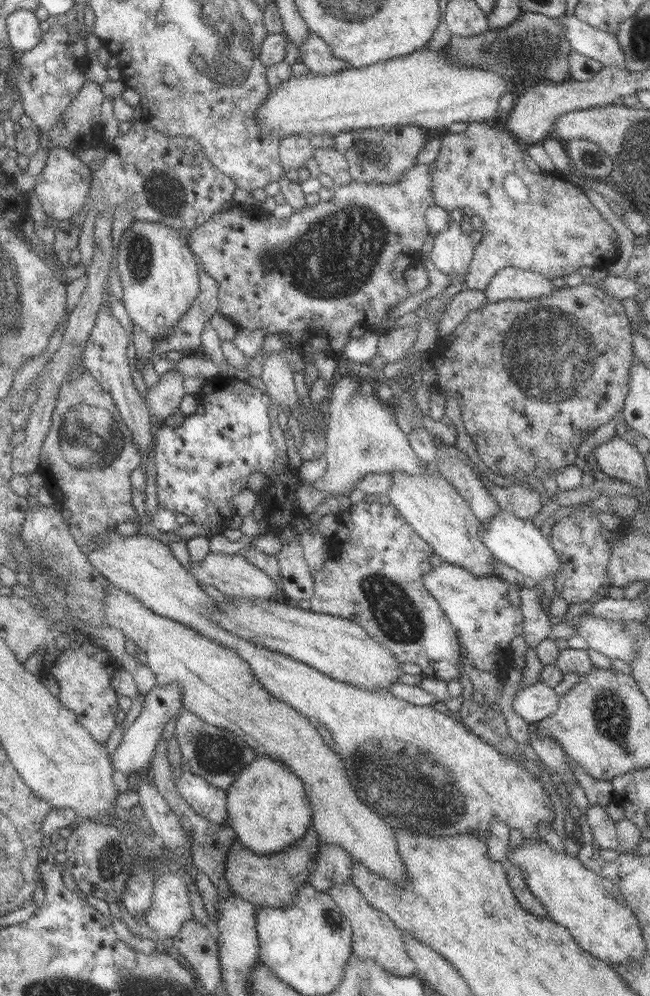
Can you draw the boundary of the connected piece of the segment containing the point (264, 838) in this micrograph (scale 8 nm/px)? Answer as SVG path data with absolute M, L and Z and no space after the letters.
M256 753L255 759L245 769L239 770L238 776L225 793L228 823L236 833L236 840L255 853L270 854L288 848L305 835L313 820L313 810L306 796L305 784L283 762L267 754Z

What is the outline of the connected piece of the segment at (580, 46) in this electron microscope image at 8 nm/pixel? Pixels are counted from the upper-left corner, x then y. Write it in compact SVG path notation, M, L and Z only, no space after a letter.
M566 12L556 20L564 28L566 40L574 52L600 62L603 67L619 67L626 70L626 58L614 34L592 28L580 21L576 14L568 16Z

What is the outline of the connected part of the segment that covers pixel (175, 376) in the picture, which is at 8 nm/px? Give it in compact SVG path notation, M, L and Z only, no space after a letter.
M176 368L170 369L160 377L156 386L148 388L147 406L152 415L164 421L179 411L186 394L182 374Z

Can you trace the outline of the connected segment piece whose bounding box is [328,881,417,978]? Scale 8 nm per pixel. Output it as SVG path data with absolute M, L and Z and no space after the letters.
M346 881L331 886L328 893L336 901L341 914L350 921L353 930L352 949L355 956L362 958L362 960L372 958L388 974L394 974L394 976L402 976L402 978L417 976L416 965L408 957L408 949L406 949L406 941L404 941L401 929L387 914L370 906L366 897L356 888L354 883Z

